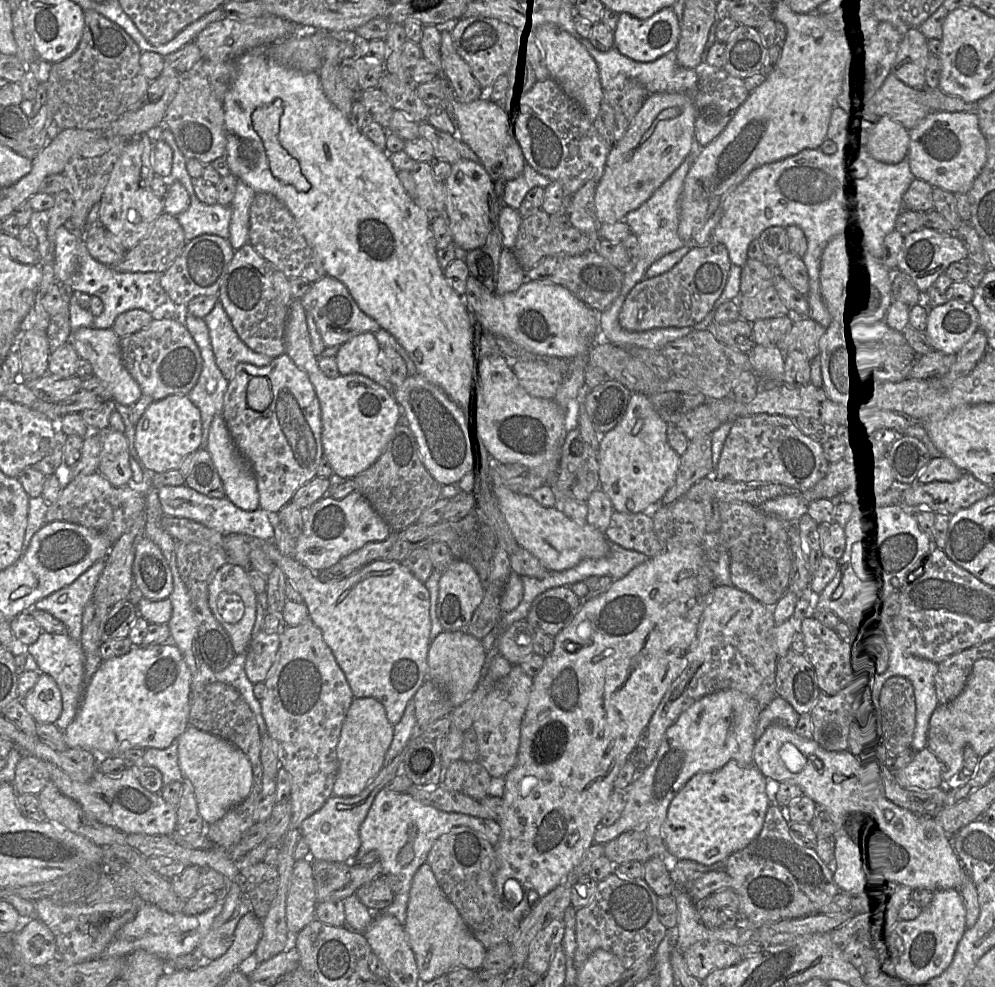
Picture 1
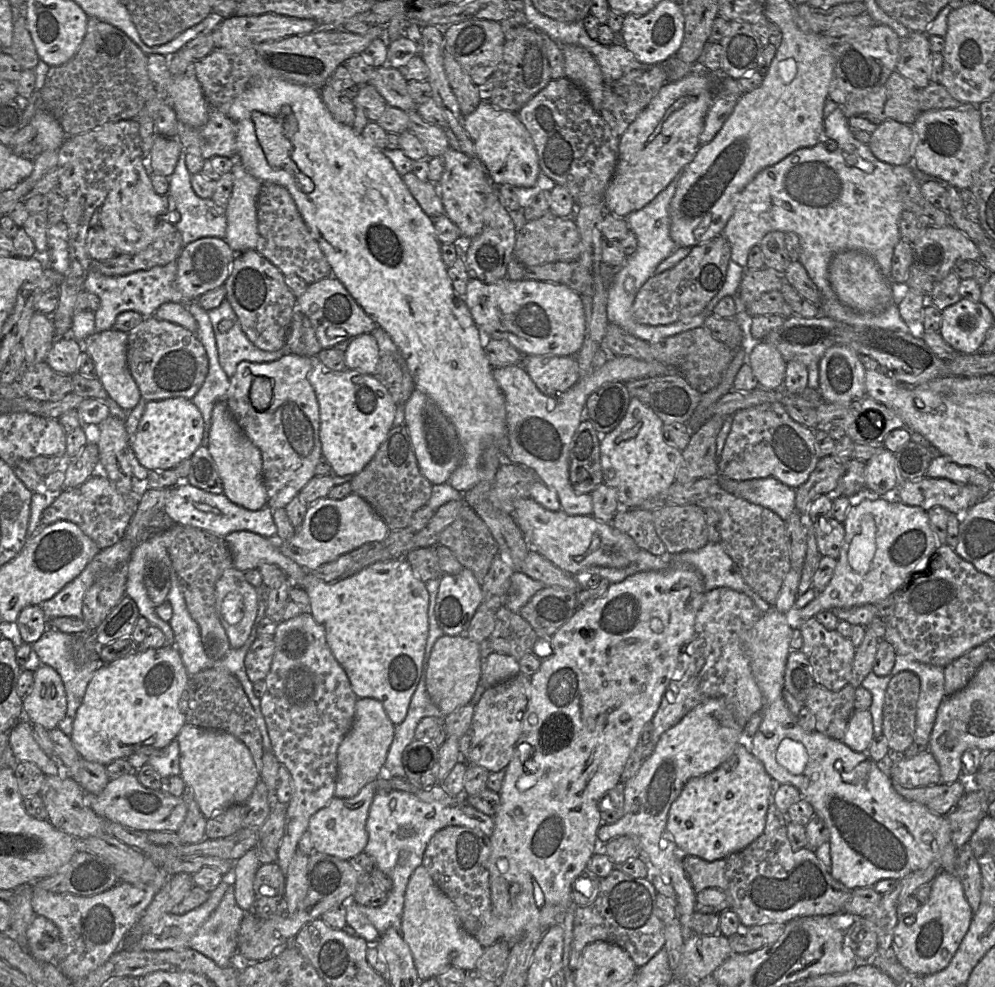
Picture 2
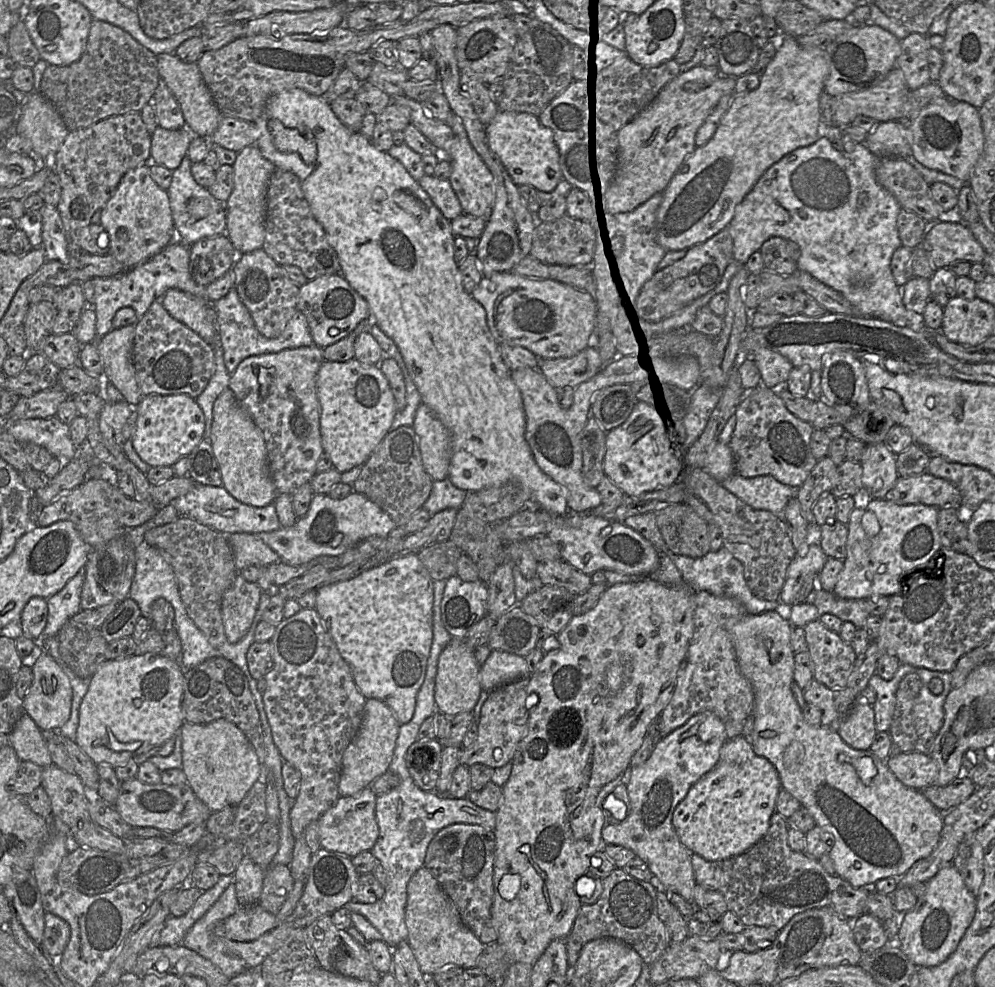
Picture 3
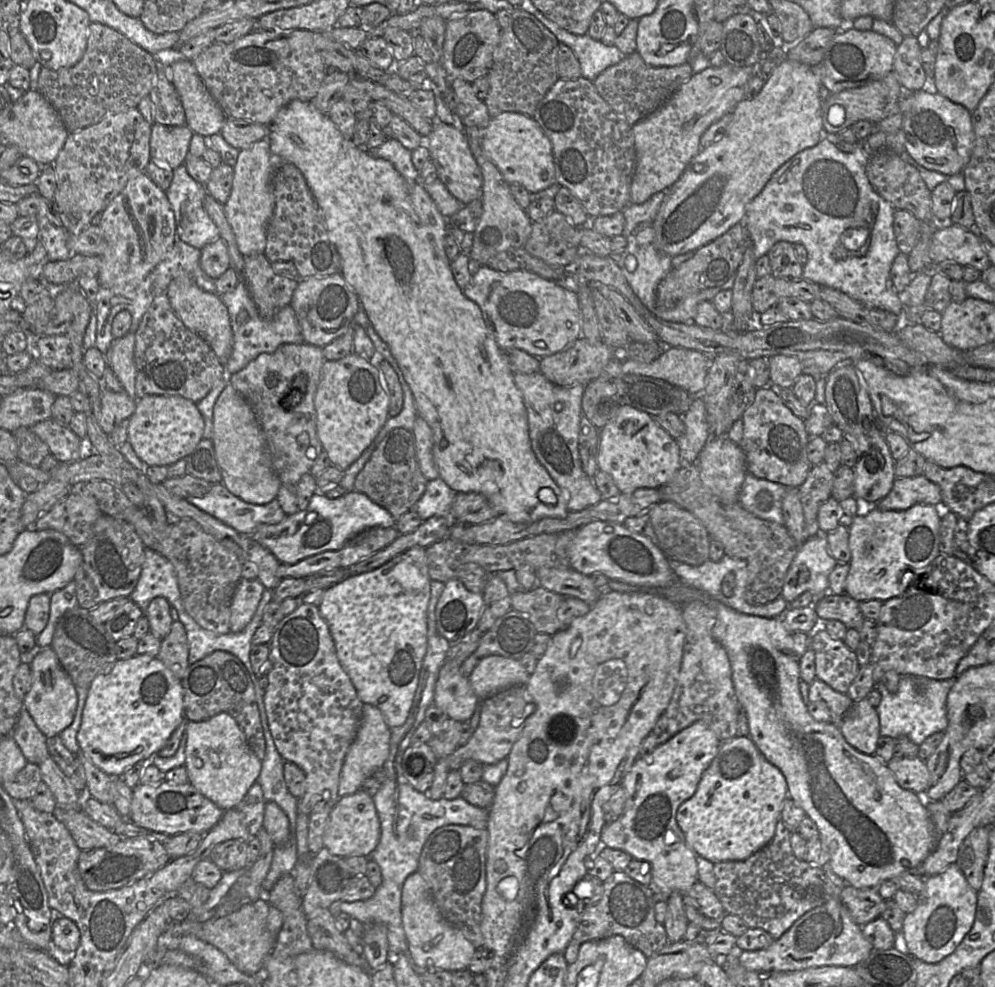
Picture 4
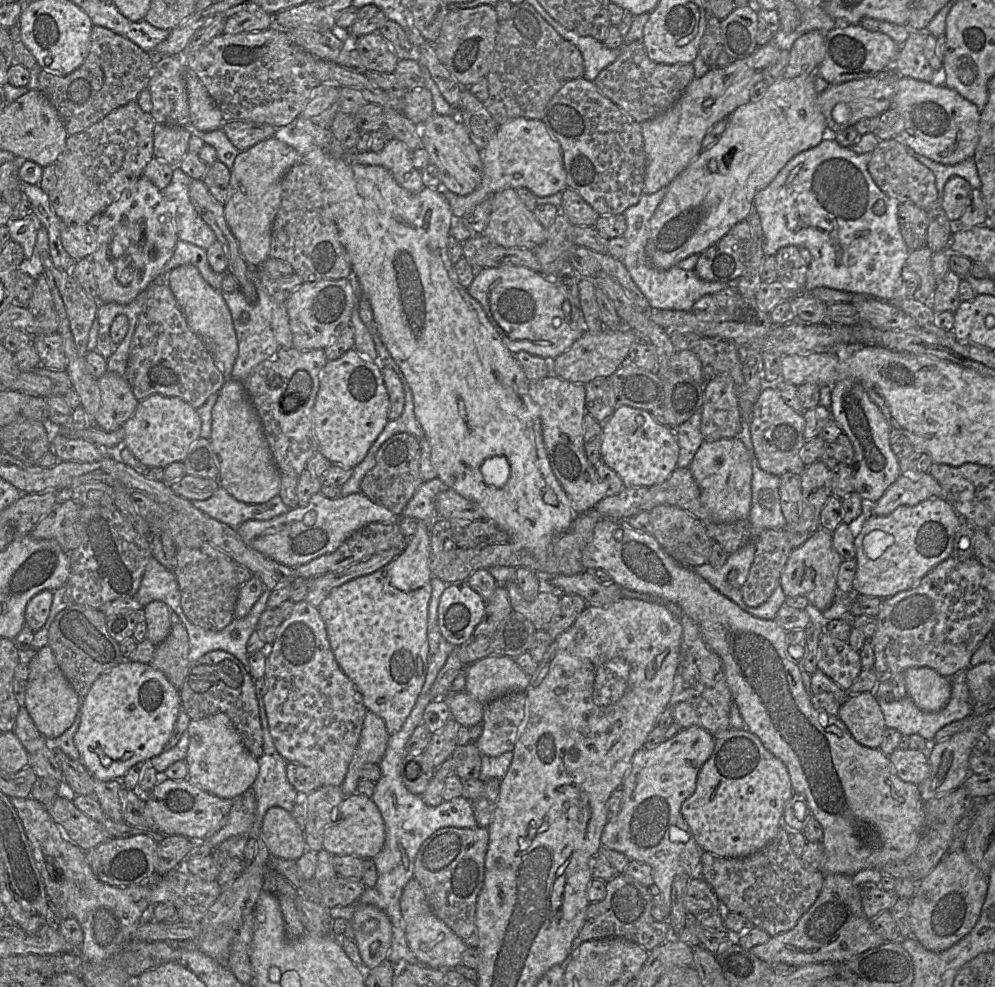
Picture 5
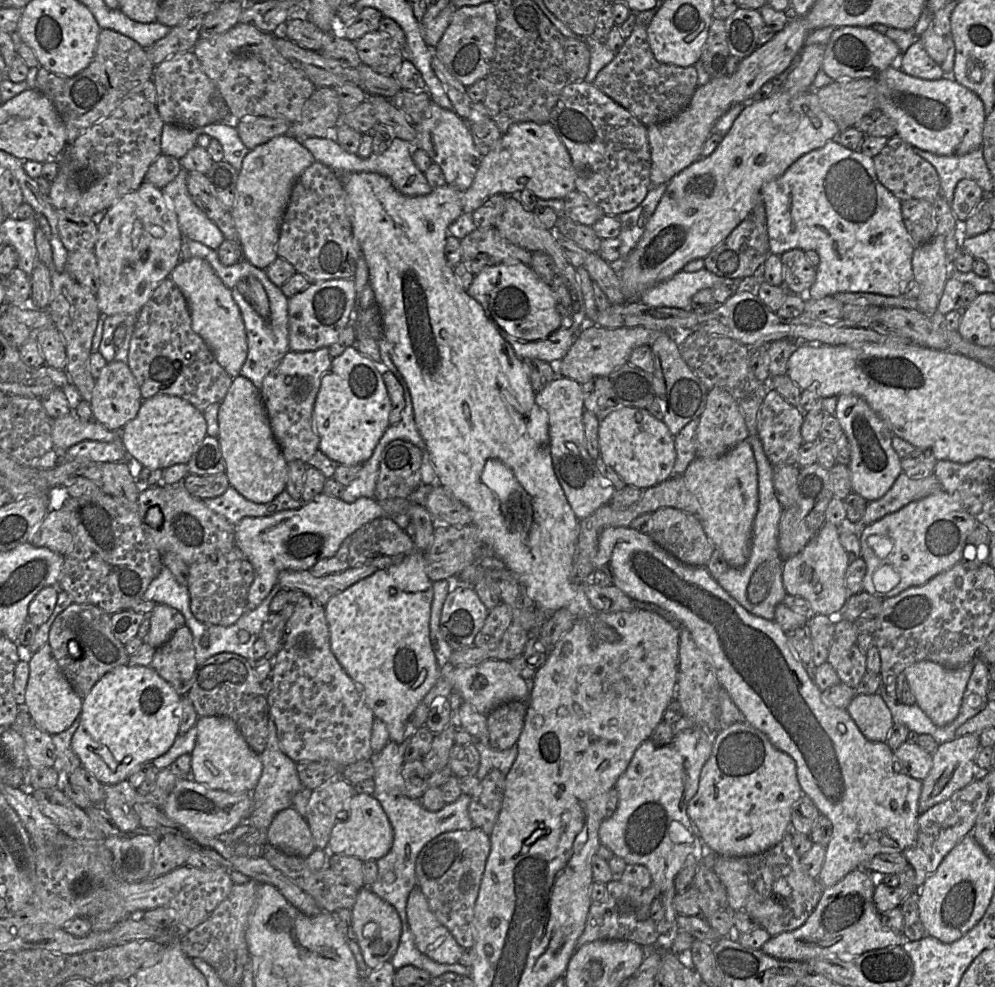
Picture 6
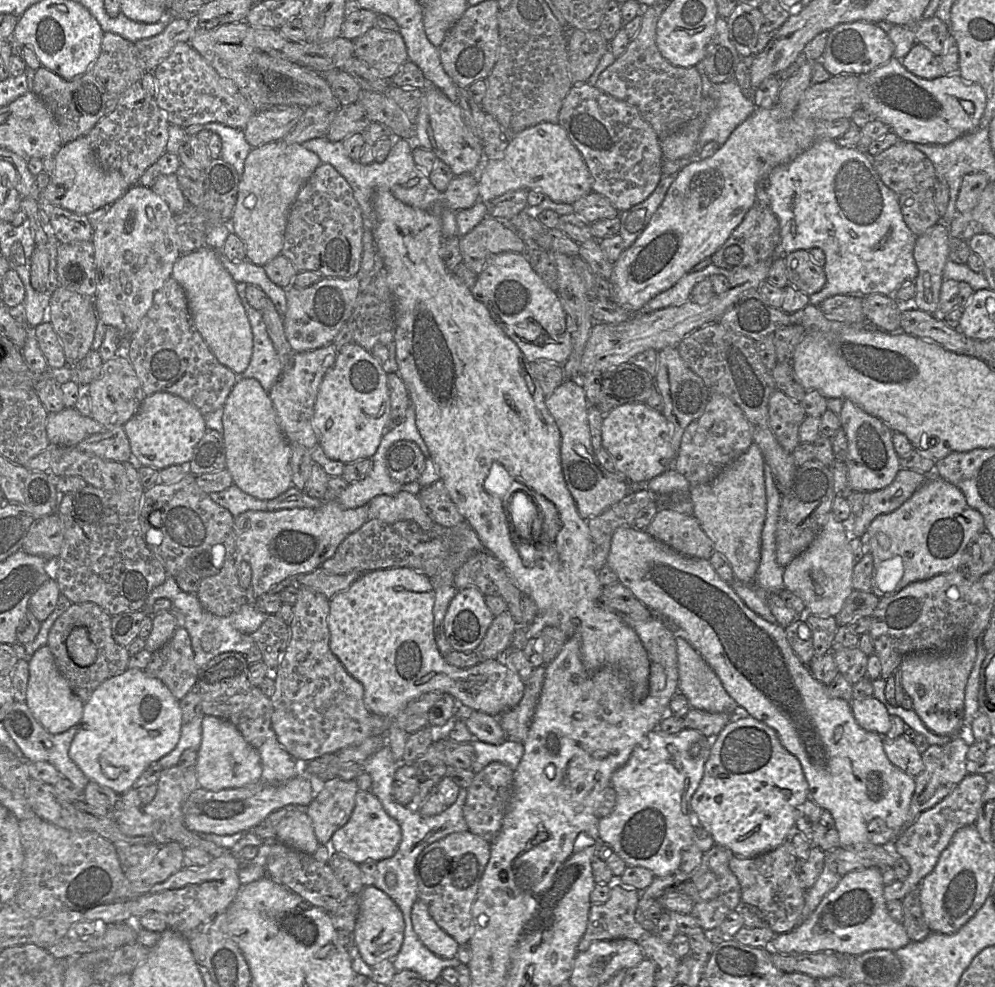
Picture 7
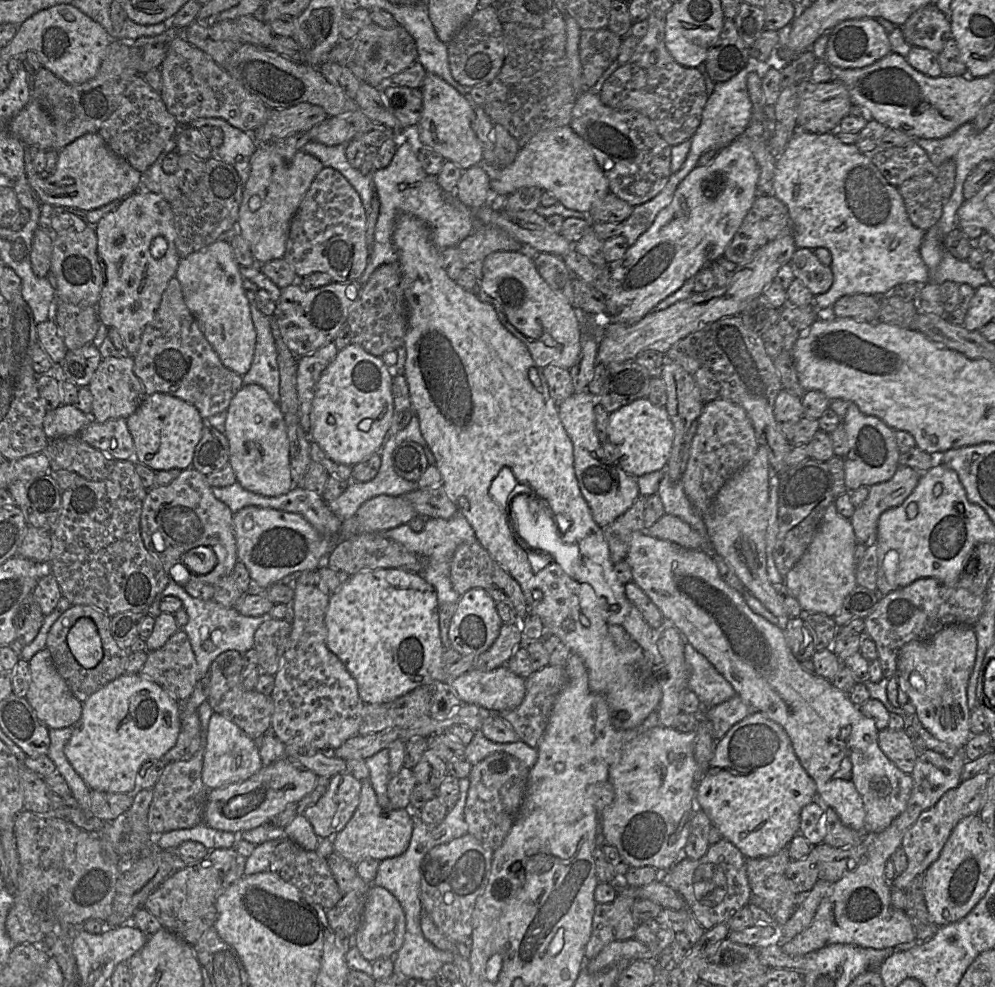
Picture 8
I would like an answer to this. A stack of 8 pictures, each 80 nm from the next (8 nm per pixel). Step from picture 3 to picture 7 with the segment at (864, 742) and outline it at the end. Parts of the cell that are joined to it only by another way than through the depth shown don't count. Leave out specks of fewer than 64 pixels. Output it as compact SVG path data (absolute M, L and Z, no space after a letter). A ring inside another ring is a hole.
M875 697L852 700L851 710L857 724L866 731L886 736L890 727L890 714L886 706Z

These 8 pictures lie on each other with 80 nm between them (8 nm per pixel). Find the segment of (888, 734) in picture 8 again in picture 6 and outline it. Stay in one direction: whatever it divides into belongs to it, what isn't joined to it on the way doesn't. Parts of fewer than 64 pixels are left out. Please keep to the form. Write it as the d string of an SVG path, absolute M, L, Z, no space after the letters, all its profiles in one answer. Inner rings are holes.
M902 743L893 751L895 761L902 773L924 780L932 767L932 754L929 754L917 744Z

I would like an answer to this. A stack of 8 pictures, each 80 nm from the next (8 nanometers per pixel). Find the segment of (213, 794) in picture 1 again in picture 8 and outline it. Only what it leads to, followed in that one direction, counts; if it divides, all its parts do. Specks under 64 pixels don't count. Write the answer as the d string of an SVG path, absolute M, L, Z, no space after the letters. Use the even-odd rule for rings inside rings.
M213 713L209 720L204 749L202 781L210 790L247 780L263 767L256 741L234 722L217 713Z

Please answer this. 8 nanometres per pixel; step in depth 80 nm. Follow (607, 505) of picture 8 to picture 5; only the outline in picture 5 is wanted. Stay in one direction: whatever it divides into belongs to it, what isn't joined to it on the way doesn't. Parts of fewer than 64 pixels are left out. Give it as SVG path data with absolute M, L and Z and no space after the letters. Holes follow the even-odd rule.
M550 374L540 380L530 382L529 394L540 409L543 440L553 474L567 494L573 513L576 516L582 515L594 509L595 505L608 495L608 484L600 479L595 466L588 460L584 448L585 384L572 383Z

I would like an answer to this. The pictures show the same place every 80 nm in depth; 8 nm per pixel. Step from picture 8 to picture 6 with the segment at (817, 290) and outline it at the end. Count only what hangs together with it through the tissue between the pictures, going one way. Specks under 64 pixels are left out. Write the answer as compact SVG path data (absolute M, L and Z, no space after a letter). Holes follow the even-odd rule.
M792 249L780 255L784 285L790 293L804 295L808 292L816 279L816 267L807 259L802 249Z

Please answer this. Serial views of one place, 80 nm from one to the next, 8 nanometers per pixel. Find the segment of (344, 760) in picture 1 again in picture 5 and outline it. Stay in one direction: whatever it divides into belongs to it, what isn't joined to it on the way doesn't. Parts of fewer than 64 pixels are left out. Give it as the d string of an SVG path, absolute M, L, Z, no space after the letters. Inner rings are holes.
M367 710L356 751L340 786L345 796L357 793L363 765L379 764L386 751L389 737L384 720Z

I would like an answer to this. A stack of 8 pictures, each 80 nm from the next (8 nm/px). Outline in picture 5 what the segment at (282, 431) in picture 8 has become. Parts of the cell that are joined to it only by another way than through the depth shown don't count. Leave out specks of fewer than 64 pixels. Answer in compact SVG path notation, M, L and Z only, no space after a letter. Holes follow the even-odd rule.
M229 378L212 409L210 442L217 456L220 486L238 501L263 504L280 492L281 472L243 381Z

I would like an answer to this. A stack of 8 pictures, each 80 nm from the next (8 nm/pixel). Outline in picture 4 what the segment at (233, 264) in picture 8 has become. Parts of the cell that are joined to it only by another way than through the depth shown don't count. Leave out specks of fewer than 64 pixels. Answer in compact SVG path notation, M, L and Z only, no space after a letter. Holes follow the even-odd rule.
M189 276L173 279L166 292L172 309L183 324L206 341L219 361L225 366L233 350L233 332L226 306L216 293L199 288Z

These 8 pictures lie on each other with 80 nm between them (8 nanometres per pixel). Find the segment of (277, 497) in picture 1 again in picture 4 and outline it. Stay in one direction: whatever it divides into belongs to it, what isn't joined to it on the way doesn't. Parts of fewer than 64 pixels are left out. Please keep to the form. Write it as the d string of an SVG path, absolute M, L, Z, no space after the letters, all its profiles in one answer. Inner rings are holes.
M282 344L273 353L262 353L245 368L229 375L231 384L250 404L266 439L271 456L271 463L280 481L284 485L295 486L300 478L310 472L316 458L323 451L317 436L316 410L314 397L321 378L321 371L326 358L323 347L311 344ZM298 374L307 377L307 390L300 402L294 407L285 409L282 398L299 393L292 391L292 382ZM269 376L275 376L278 384L270 388L266 384Z

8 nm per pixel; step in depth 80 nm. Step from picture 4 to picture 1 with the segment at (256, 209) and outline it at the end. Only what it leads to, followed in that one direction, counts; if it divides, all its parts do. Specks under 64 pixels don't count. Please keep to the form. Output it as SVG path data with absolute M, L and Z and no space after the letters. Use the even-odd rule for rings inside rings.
M237 179L235 196L229 206L232 216L228 238L235 251L249 243L250 207L255 196L256 192L249 185Z

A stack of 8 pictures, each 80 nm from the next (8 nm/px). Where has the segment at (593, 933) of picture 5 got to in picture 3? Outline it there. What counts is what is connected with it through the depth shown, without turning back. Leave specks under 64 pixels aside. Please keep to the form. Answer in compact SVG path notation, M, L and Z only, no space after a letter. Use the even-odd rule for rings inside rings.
M615 868L602 880L603 892L594 904L582 904L566 938L568 965L575 966L582 947L589 941L611 937L632 947L645 965L651 965L669 945L666 925L658 916L656 904L658 885L629 875L623 868Z

